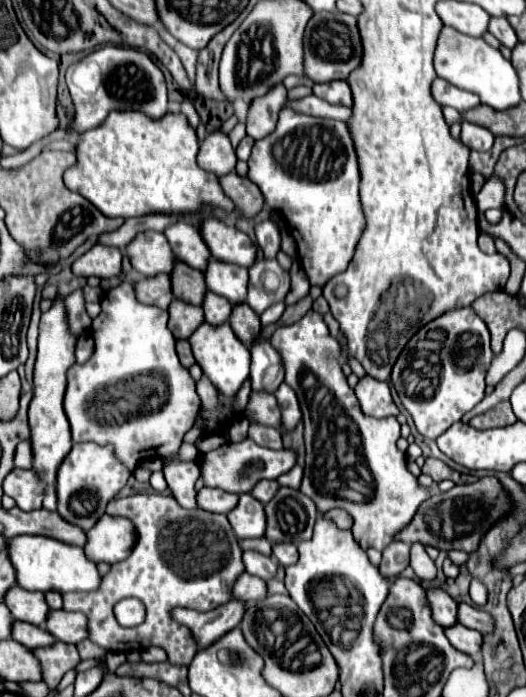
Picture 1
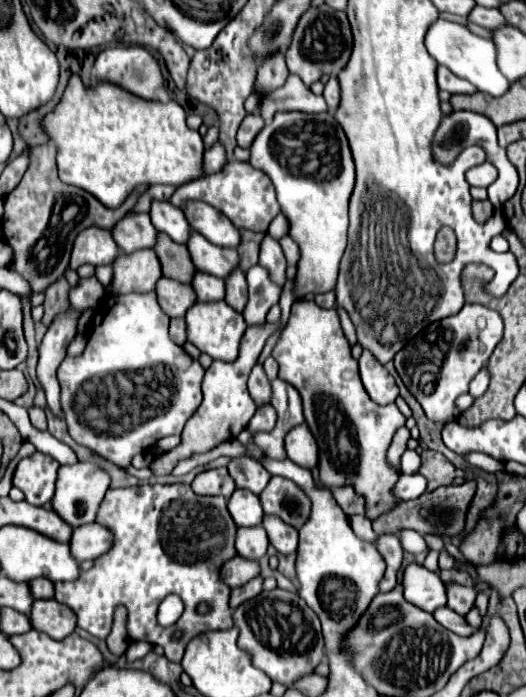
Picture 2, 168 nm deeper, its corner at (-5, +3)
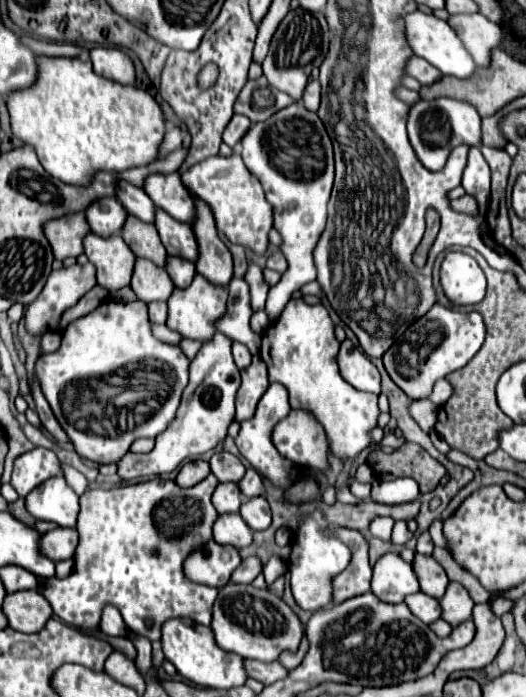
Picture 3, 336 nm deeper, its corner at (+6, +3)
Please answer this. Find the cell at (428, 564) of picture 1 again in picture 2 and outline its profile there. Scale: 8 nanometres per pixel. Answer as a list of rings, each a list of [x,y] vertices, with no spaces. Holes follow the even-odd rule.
[[[404,531],[404,533],[400,533],[400,543],[404,545],[404,549],[408,551],[408,553],[424,553],[426,549],[428,549],[428,545],[426,545],[426,541],[424,541],[424,537],[420,535],[420,533],[412,533],[412,531]]]

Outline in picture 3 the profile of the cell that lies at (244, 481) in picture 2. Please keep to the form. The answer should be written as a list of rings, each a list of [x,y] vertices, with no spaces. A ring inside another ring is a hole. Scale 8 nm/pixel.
[[[227,451],[215,453],[209,459],[209,465],[211,465],[211,473],[219,481],[233,481],[233,483],[237,483],[243,477],[243,473],[245,473],[245,465],[235,455],[231,455]]]

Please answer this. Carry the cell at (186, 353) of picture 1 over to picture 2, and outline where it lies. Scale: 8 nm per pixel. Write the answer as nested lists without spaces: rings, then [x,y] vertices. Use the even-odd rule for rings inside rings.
[[[172,319],[170,321],[170,337],[172,337],[172,341],[176,345],[184,347],[184,343],[188,341],[186,339],[186,323],[184,323],[184,319]]]

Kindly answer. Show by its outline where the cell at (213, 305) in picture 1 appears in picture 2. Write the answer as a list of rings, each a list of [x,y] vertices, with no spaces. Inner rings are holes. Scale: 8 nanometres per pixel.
[[[196,271],[192,287],[200,303],[216,303],[216,301],[224,301],[226,297],[226,283],[220,281],[218,277],[208,277],[206,273],[200,271]]]

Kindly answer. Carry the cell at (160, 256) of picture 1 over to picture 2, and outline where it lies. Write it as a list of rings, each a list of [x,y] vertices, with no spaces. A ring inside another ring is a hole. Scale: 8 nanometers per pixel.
[[[148,213],[126,215],[116,229],[112,229],[114,241],[124,253],[134,253],[138,249],[154,249],[158,231],[150,221]]]

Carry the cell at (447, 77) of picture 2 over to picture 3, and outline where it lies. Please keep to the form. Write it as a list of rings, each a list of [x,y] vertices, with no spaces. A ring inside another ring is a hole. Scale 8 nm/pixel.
[[[411,55],[407,59],[405,73],[411,75],[411,77],[415,77],[421,85],[431,85],[441,75],[441,73],[437,73],[437,69],[433,69],[433,65],[429,65],[425,59],[421,59],[417,55]]]

